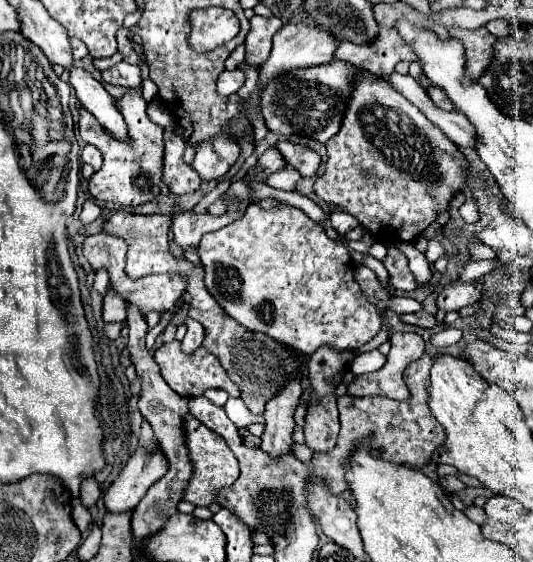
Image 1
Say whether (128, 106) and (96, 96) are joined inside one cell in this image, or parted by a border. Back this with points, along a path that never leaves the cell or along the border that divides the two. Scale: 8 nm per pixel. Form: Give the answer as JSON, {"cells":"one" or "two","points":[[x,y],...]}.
{"cells":"two","points":[[127,134],[127,126],[124,124],[123,116],[120,116],[120,113],[116,108],[116,100]]}

